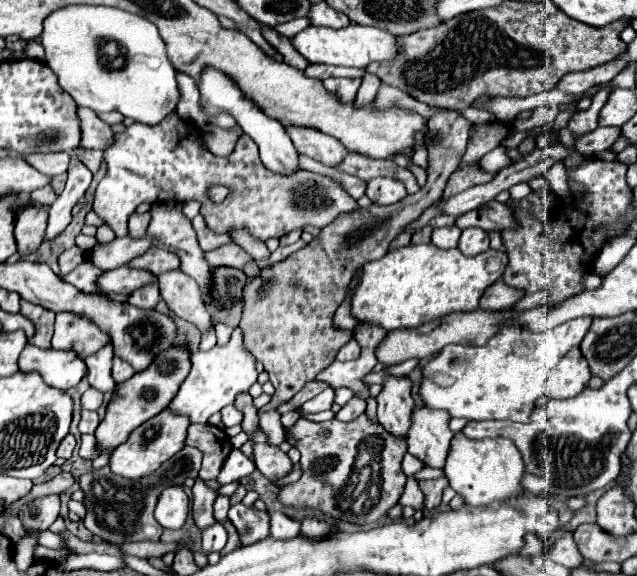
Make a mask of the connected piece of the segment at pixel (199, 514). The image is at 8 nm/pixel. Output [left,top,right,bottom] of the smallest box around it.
[192,477,216,529]

